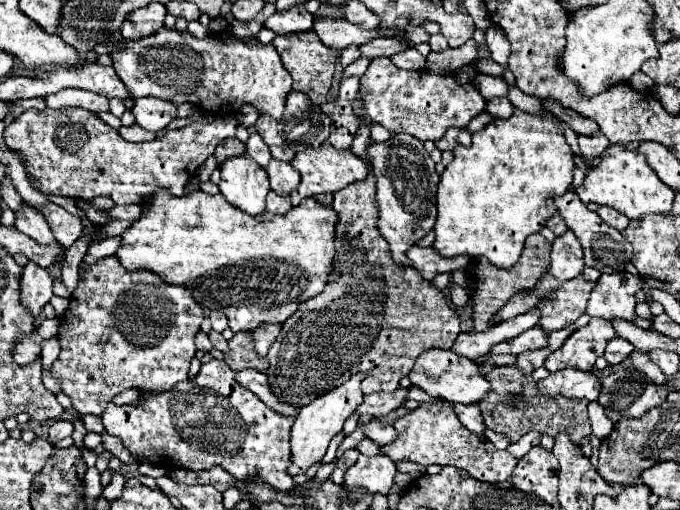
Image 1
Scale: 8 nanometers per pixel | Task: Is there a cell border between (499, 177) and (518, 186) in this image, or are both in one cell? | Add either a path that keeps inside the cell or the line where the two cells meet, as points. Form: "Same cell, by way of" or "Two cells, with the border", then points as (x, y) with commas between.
Same cell, by way of (511, 178)

